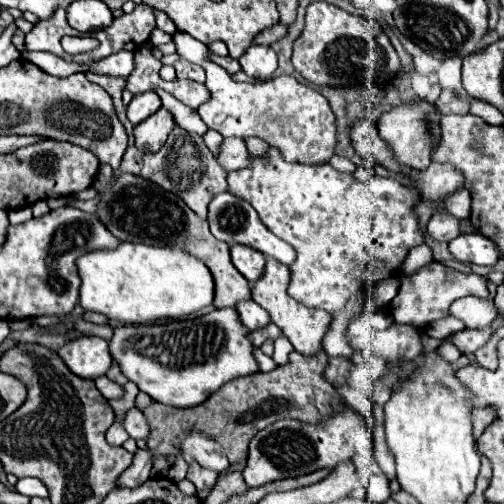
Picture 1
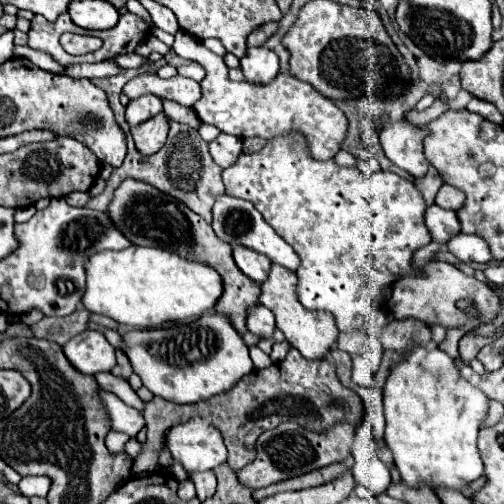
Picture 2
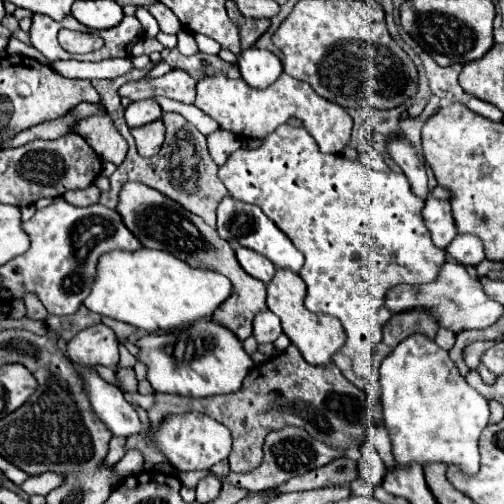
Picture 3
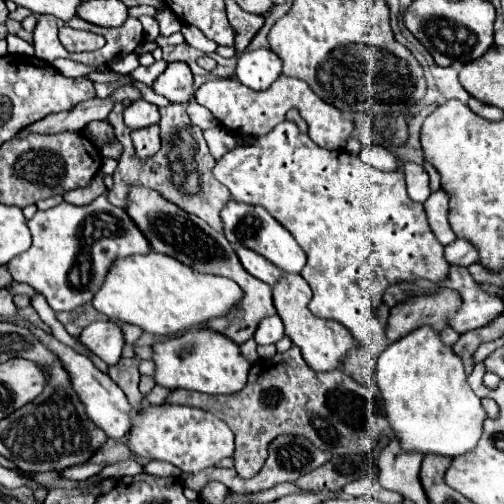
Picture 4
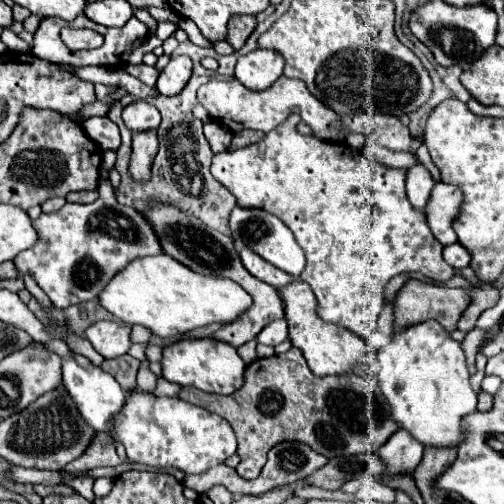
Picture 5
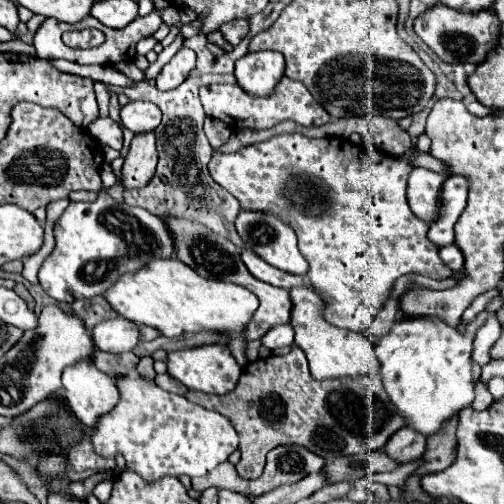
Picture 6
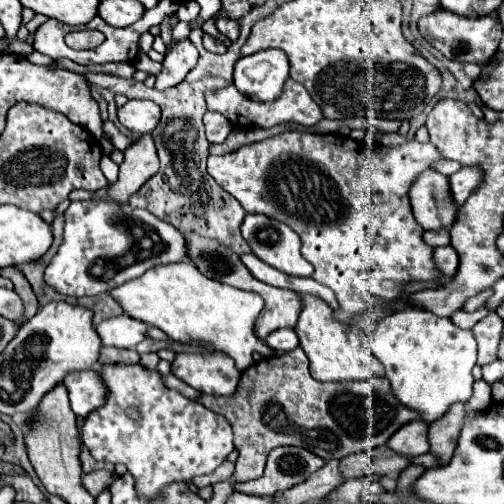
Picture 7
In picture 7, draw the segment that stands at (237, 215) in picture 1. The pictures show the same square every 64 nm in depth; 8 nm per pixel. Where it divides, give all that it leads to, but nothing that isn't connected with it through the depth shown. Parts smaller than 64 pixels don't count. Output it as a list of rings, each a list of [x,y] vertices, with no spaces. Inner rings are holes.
[[[246,214],[244,224],[242,224],[242,236],[250,244],[252,252],[262,262],[270,264],[272,268],[276,268],[284,274],[292,274],[292,276],[312,276],[312,264],[308,264],[308,260],[304,260],[302,252],[300,252],[302,240],[290,226],[286,226],[278,220],[272,220],[268,216],[262,216],[262,214]]]

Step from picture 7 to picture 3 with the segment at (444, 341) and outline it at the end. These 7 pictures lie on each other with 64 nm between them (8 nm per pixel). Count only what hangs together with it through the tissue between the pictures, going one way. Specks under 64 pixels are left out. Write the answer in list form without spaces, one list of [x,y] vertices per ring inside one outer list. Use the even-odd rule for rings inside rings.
[[[412,334],[402,340],[380,364],[380,386],[382,386],[382,408],[384,424],[392,440],[392,452],[400,464],[428,464],[446,462],[458,464],[466,474],[476,474],[480,468],[478,438],[488,424],[488,402],[476,390],[472,390],[466,378],[458,372],[448,352],[442,350],[434,340],[424,334]]]

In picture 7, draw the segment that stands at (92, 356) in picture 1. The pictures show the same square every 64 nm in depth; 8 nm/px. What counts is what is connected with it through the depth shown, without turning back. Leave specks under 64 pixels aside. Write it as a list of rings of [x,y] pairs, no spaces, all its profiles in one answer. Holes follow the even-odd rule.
[[[128,314],[118,318],[108,318],[96,326],[104,346],[116,348],[134,348],[138,342],[148,338],[148,324],[140,320],[132,320]]]

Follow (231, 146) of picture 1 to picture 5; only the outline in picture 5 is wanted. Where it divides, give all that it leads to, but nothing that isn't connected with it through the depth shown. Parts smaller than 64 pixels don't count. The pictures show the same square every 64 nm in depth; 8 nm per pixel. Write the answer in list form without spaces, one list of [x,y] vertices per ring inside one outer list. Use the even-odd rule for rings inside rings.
[[[210,120],[204,124],[204,136],[208,138],[212,152],[216,154],[216,152],[224,152],[228,148],[232,132],[230,132],[230,128],[224,128],[220,122]]]

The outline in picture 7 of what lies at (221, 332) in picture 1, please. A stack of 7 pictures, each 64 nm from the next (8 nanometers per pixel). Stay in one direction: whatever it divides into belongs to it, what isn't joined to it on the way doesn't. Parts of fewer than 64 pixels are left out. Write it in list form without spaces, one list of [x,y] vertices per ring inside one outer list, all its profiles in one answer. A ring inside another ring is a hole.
[[[178,354],[172,362],[172,372],[202,394],[232,396],[240,382],[240,372],[234,360],[220,354]]]

